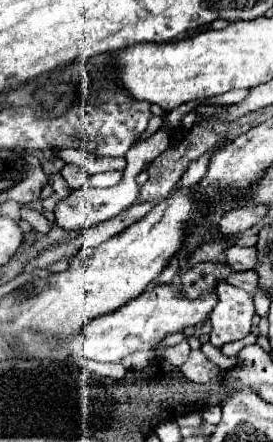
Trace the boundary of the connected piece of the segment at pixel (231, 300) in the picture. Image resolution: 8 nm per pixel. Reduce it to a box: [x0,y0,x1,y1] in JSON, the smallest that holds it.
[209,281,255,347]

